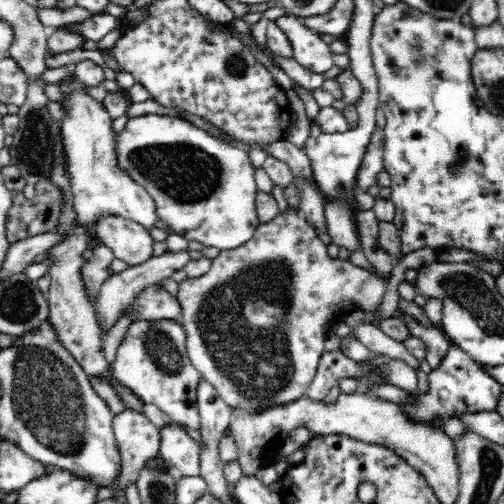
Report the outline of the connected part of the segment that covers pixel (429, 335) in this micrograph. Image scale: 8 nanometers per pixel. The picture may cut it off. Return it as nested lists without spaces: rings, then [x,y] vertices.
[[[402,316],[396,317],[400,317],[402,321],[406,321],[414,337],[424,339],[425,345],[428,348],[425,360],[432,370],[438,370],[438,366],[440,366],[440,362],[442,362],[442,358],[444,358],[450,346],[450,340],[444,334],[443,330],[439,326],[425,329],[408,318]]]

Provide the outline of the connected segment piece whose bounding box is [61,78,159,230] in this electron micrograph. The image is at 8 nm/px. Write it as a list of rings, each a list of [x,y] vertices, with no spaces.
[[[75,82],[68,87],[61,87],[63,92],[70,93],[70,98],[62,102],[69,108],[69,116],[61,122],[64,151],[68,157],[72,191],[75,195],[74,207],[80,223],[95,224],[95,220],[105,214],[126,217],[141,224],[146,230],[156,228],[158,213],[156,203],[148,190],[132,181],[115,163],[115,138],[112,133],[112,117],[108,115],[104,104],[92,100],[83,91],[84,85]]]

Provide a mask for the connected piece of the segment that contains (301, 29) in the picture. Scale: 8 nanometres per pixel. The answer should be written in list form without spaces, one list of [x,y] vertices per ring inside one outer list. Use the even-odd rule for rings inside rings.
[[[285,13],[273,23],[286,35],[292,46],[292,58],[315,73],[325,73],[333,68],[331,48],[326,46],[319,33],[304,26],[301,18]]]

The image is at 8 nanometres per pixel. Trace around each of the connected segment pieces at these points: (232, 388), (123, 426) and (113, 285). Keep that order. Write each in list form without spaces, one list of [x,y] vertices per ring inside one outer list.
[[[288,210],[284,214],[278,214],[276,218],[270,220],[266,224],[260,223],[254,236],[247,240],[244,244],[231,249],[222,249],[216,258],[212,259],[212,266],[202,276],[196,278],[186,277],[178,285],[176,297],[182,305],[182,317],[180,324],[184,333],[186,333],[187,353],[192,364],[201,374],[204,381],[216,387],[221,399],[232,409],[243,410],[246,414],[262,414],[270,408],[276,406],[284,406],[290,402],[296,402],[305,396],[312,379],[315,377],[318,361],[325,350],[326,324],[332,320],[332,316],[336,314],[338,308],[344,306],[360,306],[363,312],[378,312],[382,302],[384,302],[384,294],[386,294],[387,282],[382,278],[372,275],[364,268],[358,267],[339,257],[333,258],[326,251],[326,245],[320,241],[314,226],[310,225],[306,218],[295,210]]]
[[[124,409],[113,415],[113,433],[121,456],[121,467],[116,475],[115,481],[108,486],[100,487],[98,500],[112,499],[112,496],[126,492],[128,486],[136,485],[136,482],[144,468],[147,458],[159,454],[160,435],[153,421],[150,421],[145,414]]]
[[[190,250],[181,251],[166,251],[158,257],[150,257],[146,262],[142,264],[127,267],[120,273],[110,275],[104,282],[101,282],[99,286],[99,301],[94,303],[94,309],[96,309],[96,317],[98,317],[98,323],[103,329],[103,335],[110,330],[115,322],[120,318],[123,310],[132,302],[132,299],[148,285],[154,283],[160,283],[163,278],[172,276],[178,270],[181,270],[183,266],[186,266],[188,262],[192,260],[190,257]]]

